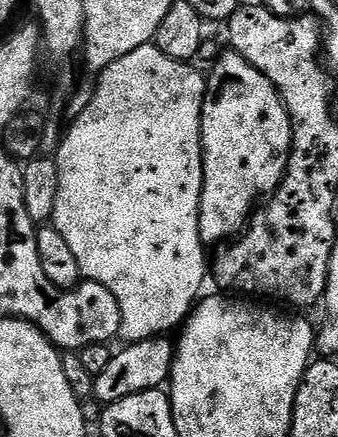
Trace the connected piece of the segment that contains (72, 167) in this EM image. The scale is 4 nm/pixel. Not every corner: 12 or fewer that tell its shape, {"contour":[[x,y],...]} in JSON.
{"contour":[[139,46],[55,153],[52,227],[126,345],[207,280],[207,76]]}

